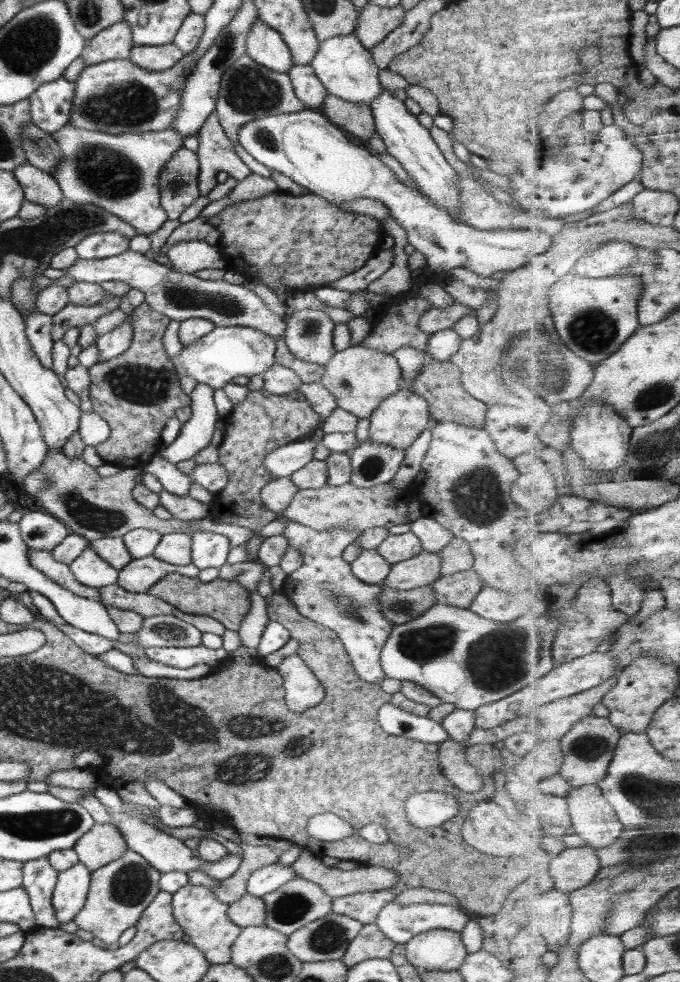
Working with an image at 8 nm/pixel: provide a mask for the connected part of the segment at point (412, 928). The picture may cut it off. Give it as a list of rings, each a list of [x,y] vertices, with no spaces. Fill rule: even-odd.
[[[391,901],[381,908],[375,923],[386,935],[386,938],[389,938],[396,944],[404,945],[408,943],[413,936],[434,928],[461,933],[465,929],[465,924],[469,919],[469,916],[456,905],[411,903],[410,905],[402,906]]]

